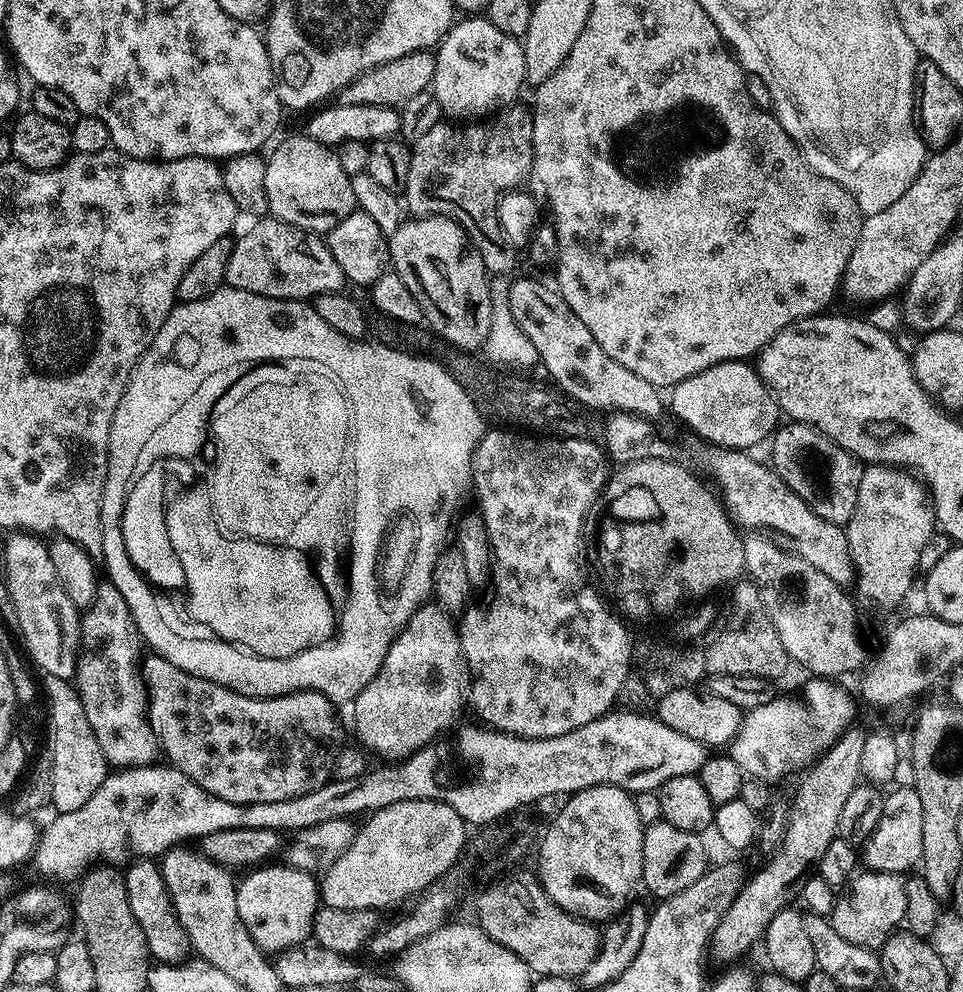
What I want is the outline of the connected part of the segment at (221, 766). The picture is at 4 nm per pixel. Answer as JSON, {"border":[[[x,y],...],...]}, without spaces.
{"border":[[[155,654],[143,657],[142,671],[148,686],[148,720],[156,731],[163,755],[168,755],[167,763],[198,782],[202,790],[239,804],[282,802],[286,798],[298,798],[333,779],[332,767],[342,747],[340,720],[332,701],[322,694],[295,692],[269,700],[250,698],[226,686],[206,682],[206,678],[186,674],[174,662],[166,662],[166,658]]]}

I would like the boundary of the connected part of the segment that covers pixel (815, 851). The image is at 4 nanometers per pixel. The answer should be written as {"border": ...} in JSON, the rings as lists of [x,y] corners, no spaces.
{"border":[[[853,726],[845,731],[801,777],[803,780],[794,796],[778,850],[753,877],[751,875],[745,881],[743,890],[735,896],[730,909],[712,931],[708,945],[711,963],[713,960],[716,964],[732,966],[740,962],[748,950],[763,939],[774,915],[787,907],[792,898],[795,899],[798,883],[810,870],[808,868],[819,863],[826,847],[837,837],[838,816],[842,814],[843,803],[850,798],[861,777],[862,746],[867,733],[858,728]]]}

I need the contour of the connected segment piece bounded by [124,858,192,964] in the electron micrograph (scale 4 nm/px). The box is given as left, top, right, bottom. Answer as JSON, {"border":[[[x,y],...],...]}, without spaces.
{"border":[[[141,858],[129,863],[124,872],[124,881],[126,898],[130,898],[130,910],[134,918],[138,918],[138,926],[142,926],[149,957],[160,964],[185,963],[192,952],[192,943],[182,922],[178,922],[178,914],[166,890],[166,882],[162,878],[157,861],[152,858]]]}

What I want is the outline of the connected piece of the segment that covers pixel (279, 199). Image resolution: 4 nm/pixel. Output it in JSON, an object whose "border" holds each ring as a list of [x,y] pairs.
{"border":[[[308,134],[292,136],[289,140],[282,141],[272,153],[267,153],[266,198],[268,199],[268,212],[275,219],[317,234],[331,232],[334,226],[338,226],[338,222],[342,222],[342,218],[357,211],[352,177],[346,174],[346,170],[342,170],[342,165],[338,163],[336,153],[331,147],[319,144]]]}

